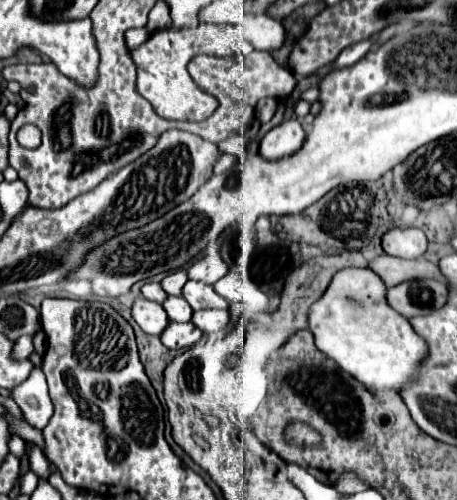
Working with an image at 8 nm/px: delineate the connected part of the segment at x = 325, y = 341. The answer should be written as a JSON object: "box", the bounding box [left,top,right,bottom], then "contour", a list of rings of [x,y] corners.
{"box":[310,268,428,394],"contour":[[[348,268],[340,270],[324,296],[310,308],[310,332],[316,338],[318,350],[322,350],[326,356],[330,356],[342,370],[352,374],[358,382],[362,382],[368,390],[394,390],[400,394],[402,390],[408,390],[420,372],[422,362],[428,356],[428,344],[426,340],[414,332],[408,318],[394,312],[394,308],[386,302],[386,284],[382,284],[382,278],[374,274],[368,268]]]}

